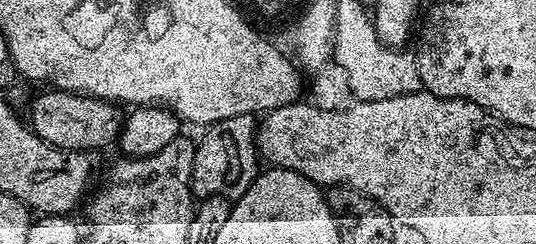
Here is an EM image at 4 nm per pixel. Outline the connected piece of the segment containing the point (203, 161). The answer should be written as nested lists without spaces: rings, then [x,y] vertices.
[[[235,116],[207,125],[195,141],[192,149],[193,197],[220,196],[234,202],[246,194],[246,190],[256,181],[258,153],[256,150],[256,130],[258,124],[252,116]]]

